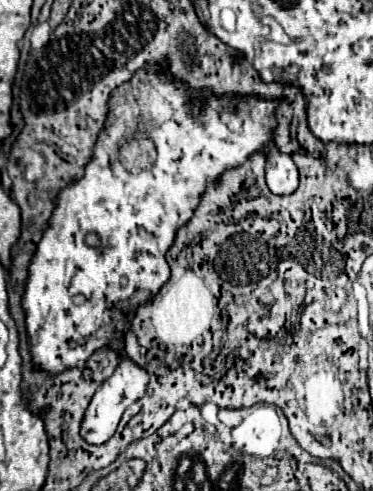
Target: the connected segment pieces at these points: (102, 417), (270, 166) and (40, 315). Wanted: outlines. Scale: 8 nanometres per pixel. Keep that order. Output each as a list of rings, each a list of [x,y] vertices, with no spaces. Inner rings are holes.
[[[122,356],[116,372],[97,389],[85,412],[82,430],[80,430],[82,438],[88,444],[104,444],[106,440],[110,440],[112,434],[116,432],[116,426],[118,426],[124,410],[146,394],[146,386],[148,386],[148,372],[142,366],[138,366],[136,362],[132,362],[130,358]]]
[[[288,154],[266,156],[266,184],[274,194],[292,194],[298,188],[298,168]]]
[[[168,62],[166,64],[146,64],[144,68],[140,68],[138,72],[134,72],[134,76],[130,78],[130,84],[124,84],[124,86],[118,86],[110,100],[108,100],[108,114],[106,114],[106,124],[104,128],[100,130],[98,134],[98,140],[96,140],[96,146],[94,146],[94,152],[92,152],[92,158],[90,162],[84,166],[84,176],[78,178],[78,180],[72,180],[66,188],[62,188],[56,196],[56,204],[54,204],[54,212],[48,220],[48,226],[36,246],[36,252],[34,256],[30,258],[30,268],[28,268],[28,280],[26,280],[26,288],[24,288],[24,294],[22,294],[22,308],[26,312],[26,332],[28,332],[28,346],[30,346],[30,354],[32,354],[32,364],[34,364],[34,370],[44,370],[48,374],[60,374],[68,368],[78,368],[78,366],[84,366],[86,360],[100,348],[112,348],[112,350],[118,350],[122,352],[124,348],[124,334],[130,326],[130,320],[136,312],[136,308],[142,304],[138,302],[138,294],[140,292],[150,292],[150,294],[156,294],[164,284],[166,280],[170,278],[170,268],[168,268],[168,262],[166,262],[166,252],[170,250],[170,246],[174,244],[174,236],[178,232],[178,228],[182,224],[186,224],[194,210],[198,208],[200,200],[202,200],[202,194],[206,190],[206,184],[210,182],[218,182],[222,172],[230,170],[230,168],[236,168],[244,162],[246,158],[250,158],[254,152],[258,150],[278,150],[274,148],[274,142],[272,142],[272,130],[276,126],[276,114],[274,110],[278,108],[278,100],[262,100],[262,98],[256,98],[256,96],[238,96],[236,94],[236,102],[234,102],[234,94],[230,96],[216,96],[216,94],[206,94],[204,98],[200,98],[200,104],[202,106],[196,106],[190,98],[188,98],[188,92],[184,90],[184,86],[166,70]],[[138,130],[144,132],[144,136],[150,136],[154,142],[156,142],[156,152],[158,152],[158,160],[154,164],[152,170],[142,170],[140,174],[132,174],[128,172],[124,166],[120,166],[118,162],[118,148],[120,148],[120,142],[124,142],[126,138],[130,138],[132,134],[136,134]],[[86,234],[98,234],[98,238],[102,240],[96,248],[90,248],[86,244]]]

